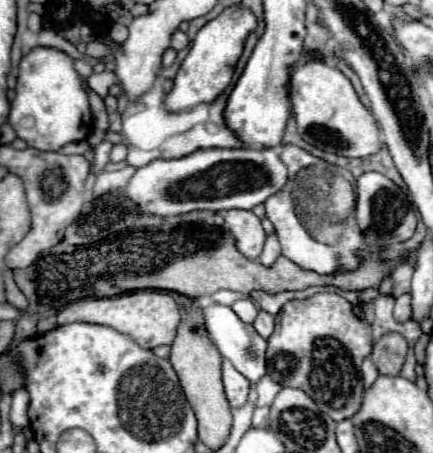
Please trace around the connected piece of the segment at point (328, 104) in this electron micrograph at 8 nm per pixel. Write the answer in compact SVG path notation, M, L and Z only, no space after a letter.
M316 59L308 63L298 63L290 79L290 93L298 133L306 143L348 159L370 157L382 149L384 143L380 137L376 117L360 101L350 79L334 65Z

